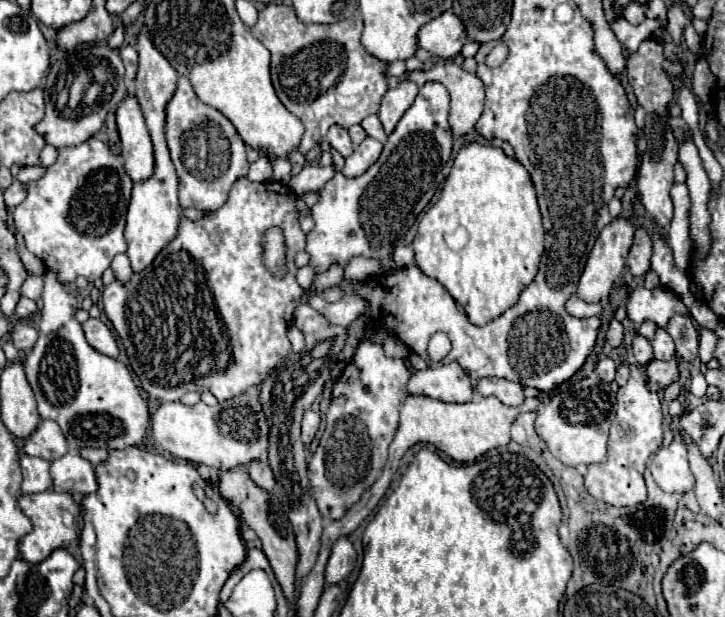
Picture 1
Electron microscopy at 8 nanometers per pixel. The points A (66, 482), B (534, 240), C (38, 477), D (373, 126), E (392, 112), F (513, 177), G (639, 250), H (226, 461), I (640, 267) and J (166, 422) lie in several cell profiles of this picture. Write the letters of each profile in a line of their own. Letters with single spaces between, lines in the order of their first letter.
A
B F
C
D
E
G I
H J

